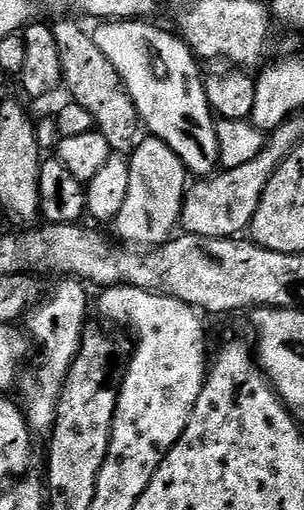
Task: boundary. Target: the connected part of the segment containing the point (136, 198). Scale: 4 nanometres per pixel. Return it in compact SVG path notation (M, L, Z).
M153 136L143 137L142 143L129 155L128 161L128 197L124 200L124 208L120 208L115 216L112 229L119 234L117 237L123 243L134 248L165 246L175 237L182 220L182 199L188 189L186 165L180 156L176 156L176 152L172 152L172 148L168 148L168 144Z

